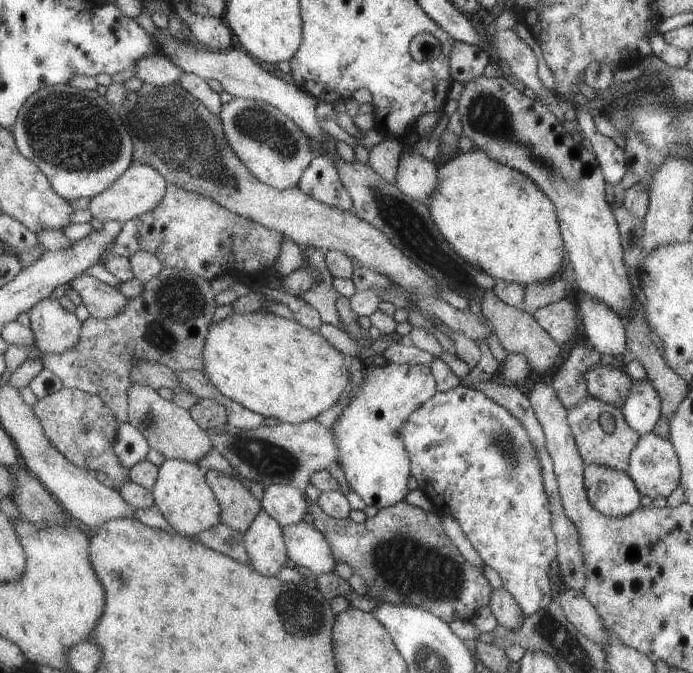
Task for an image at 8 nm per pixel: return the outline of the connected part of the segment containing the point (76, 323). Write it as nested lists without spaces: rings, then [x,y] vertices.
[[[44,299],[29,315],[30,327],[36,337],[35,346],[42,354],[63,355],[80,342],[83,322],[77,314],[65,310],[58,299]]]

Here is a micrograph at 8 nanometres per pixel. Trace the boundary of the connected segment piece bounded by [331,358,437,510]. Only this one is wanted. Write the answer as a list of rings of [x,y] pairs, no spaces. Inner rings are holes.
[[[376,358],[372,365],[364,364],[363,385],[343,408],[337,423],[331,425],[340,455],[337,463],[345,474],[344,480],[366,506],[379,510],[405,501],[410,467],[401,443],[400,425],[437,391],[427,365],[394,364],[381,358]]]

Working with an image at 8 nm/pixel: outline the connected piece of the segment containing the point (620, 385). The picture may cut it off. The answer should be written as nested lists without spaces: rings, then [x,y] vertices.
[[[599,361],[584,373],[584,380],[588,395],[619,408],[631,387],[631,380],[625,369],[603,365]]]

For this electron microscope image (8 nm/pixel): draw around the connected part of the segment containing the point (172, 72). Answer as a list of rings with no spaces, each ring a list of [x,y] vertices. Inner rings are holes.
[[[158,53],[146,57],[137,64],[136,76],[152,86],[167,87],[178,84],[184,71],[165,55]]]

